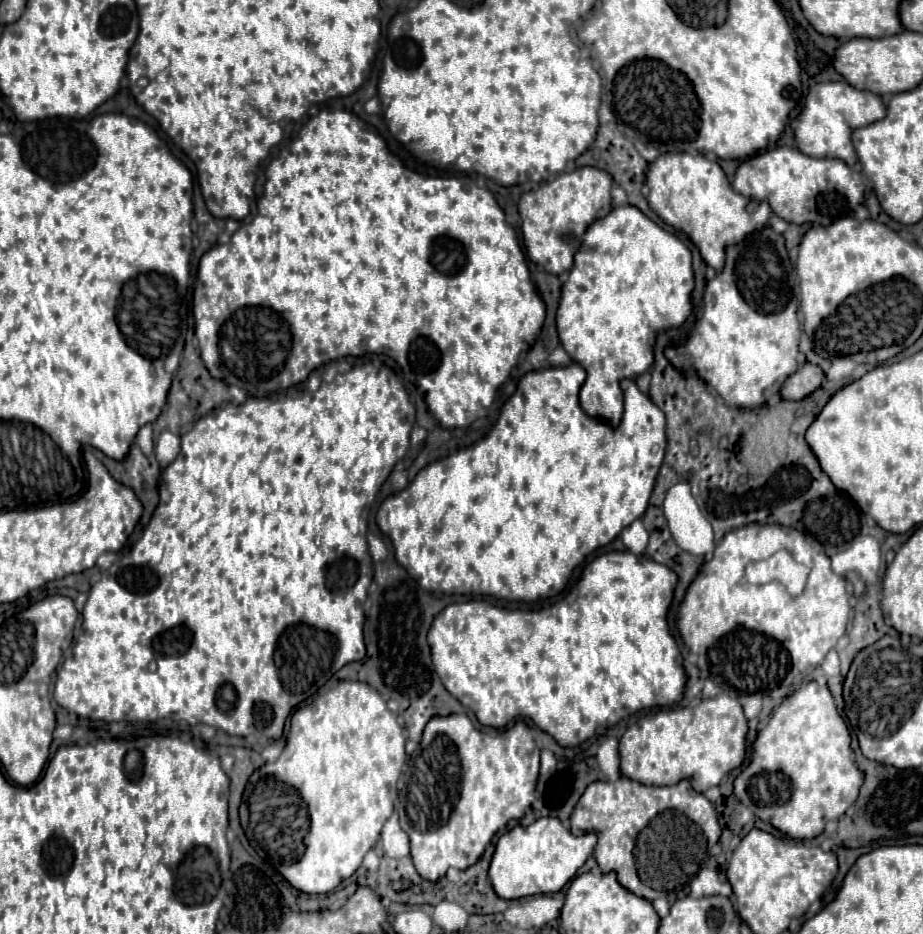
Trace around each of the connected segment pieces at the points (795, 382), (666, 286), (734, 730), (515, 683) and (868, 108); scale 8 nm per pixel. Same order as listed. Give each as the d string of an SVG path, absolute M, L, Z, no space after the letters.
M805 361L803 365L799 365L799 369L793 375L789 375L785 379L785 383L781 387L781 397L799 401L799 399L807 397L811 391L819 389L823 379L825 379L825 373L821 371L821 367Z
M619 205L619 207L613 207L609 211L609 215L593 221L585 235L583 235L583 243L579 245L577 253L573 255L573 267L569 269L569 277L567 281L561 285L561 299L559 299L559 307L557 307L557 333L559 333L559 341L563 345L563 349L569 353L569 357L573 361L577 361L587 377L581 385L581 391L579 391L579 403L583 407L583 411L591 417L599 417L607 423L611 423L613 427L621 421L621 413L623 413L623 405L621 405L621 387L619 387L619 381L629 377L629 379L637 379L639 375L643 373L649 373L651 367L653 367L653 341L657 337L657 333L665 331L665 329L673 329L673 327L679 327L687 321L687 317L691 315L691 291L693 291L693 267L691 267L691 251L669 231L665 231L663 227L659 227L655 221L651 221L647 215L643 215L637 207L633 205Z
M727 693L703 699L697 707L661 709L629 725L619 739L621 775L643 785L675 785L687 779L703 793L743 763L747 729L739 701Z
M611 551L611 553L603 553L599 557L595 557L593 561L589 561L585 565L585 569L581 571L579 581L569 589L569 593L551 603L549 607L541 607L541 609L507 609L507 607L497 607L491 605L487 601L481 599L471 599L471 601L463 601L463 603L451 603L447 605L431 623L431 629L427 633L427 641L431 647L431 661L433 661L433 669L439 675L441 683L445 685L445 689L457 697L461 701L463 707L471 709L477 717L477 721L485 727L497 727L503 729L509 725L509 721L515 721L519 717L529 717L539 729L547 731L549 735L553 735L553 739L563 745L563 747L575 747L579 743L583 743L585 739L595 735L597 727L611 727L617 721L621 721L623 717L637 713L641 709L649 709L649 707L665 707L665 705L673 705L677 701L681 701L683 697L683 689L687 683L687 675L683 669L683 659L681 653L677 649L677 643L673 639L673 635L669 633L667 627L667 609L669 603L673 599L673 589L677 585L677 575L653 561L647 559L645 555L635 555L631 551Z
M845 81L817 83L809 87L803 109L791 121L791 131L793 139L797 141L797 149L801 153L809 157L841 159L849 167L853 167L857 163L857 155L851 145L849 133L857 125L869 125L869 121L877 121L877 117L885 117L885 105L879 95L869 91L859 91Z

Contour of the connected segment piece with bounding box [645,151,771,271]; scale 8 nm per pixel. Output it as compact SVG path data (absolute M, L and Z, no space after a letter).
M685 151L659 155L647 165L645 185L649 187L651 209L665 223L685 231L705 263L715 271L725 265L725 245L733 245L733 241L741 241L745 233L753 233L753 229L761 229L761 225L769 223L769 205L761 201L755 211L749 211L747 205L753 203L753 199L737 193L719 163L703 155L691 155Z

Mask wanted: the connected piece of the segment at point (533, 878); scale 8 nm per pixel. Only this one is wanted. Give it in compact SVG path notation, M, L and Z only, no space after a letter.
M539 817L527 827L517 825L511 831L503 833L495 845L495 853L489 865L489 881L493 885L493 891L501 899L555 893L565 883L569 883L577 869L587 861L587 857L593 853L595 843L595 833L575 837L555 817Z

